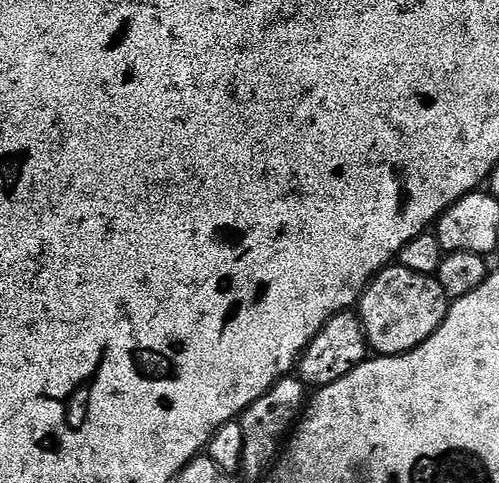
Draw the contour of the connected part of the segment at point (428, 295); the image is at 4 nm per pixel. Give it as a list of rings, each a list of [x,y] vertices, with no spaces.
[[[393,264],[384,267],[373,278],[372,283],[365,288],[364,294],[358,303],[358,313],[364,331],[368,336],[368,345],[377,355],[391,356],[393,354],[408,354],[414,348],[418,348],[424,341],[436,331],[448,315],[450,299],[446,292],[442,292],[442,284],[430,274],[410,272],[410,268]]]

